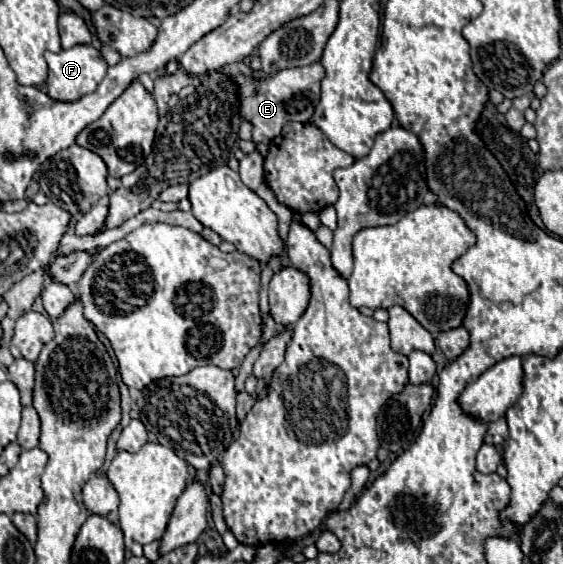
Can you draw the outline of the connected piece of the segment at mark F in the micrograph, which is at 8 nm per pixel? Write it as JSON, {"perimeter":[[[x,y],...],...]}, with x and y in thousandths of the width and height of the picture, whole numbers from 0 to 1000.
{"perimeter":[[[133,80],[126,87],[108,87],[105,94],[83,90],[80,108],[87,115],[87,140],[83,140],[87,161],[83,165],[105,179],[133,179],[169,161],[169,154],[179,147],[183,133],[190,129],[190,108],[165,80]]]}

